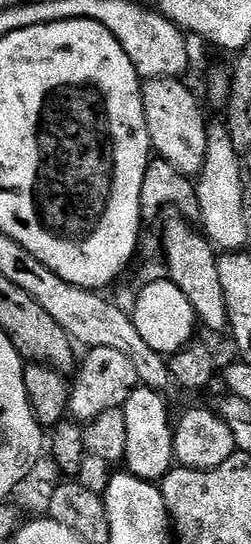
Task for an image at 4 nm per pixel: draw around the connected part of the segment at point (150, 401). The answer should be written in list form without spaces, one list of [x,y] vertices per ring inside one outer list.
[[[143,385],[134,389],[124,402],[123,413],[126,417],[126,453],[123,466],[127,474],[159,481],[172,470],[176,458],[174,449],[174,419],[168,416],[168,403],[161,392]]]

